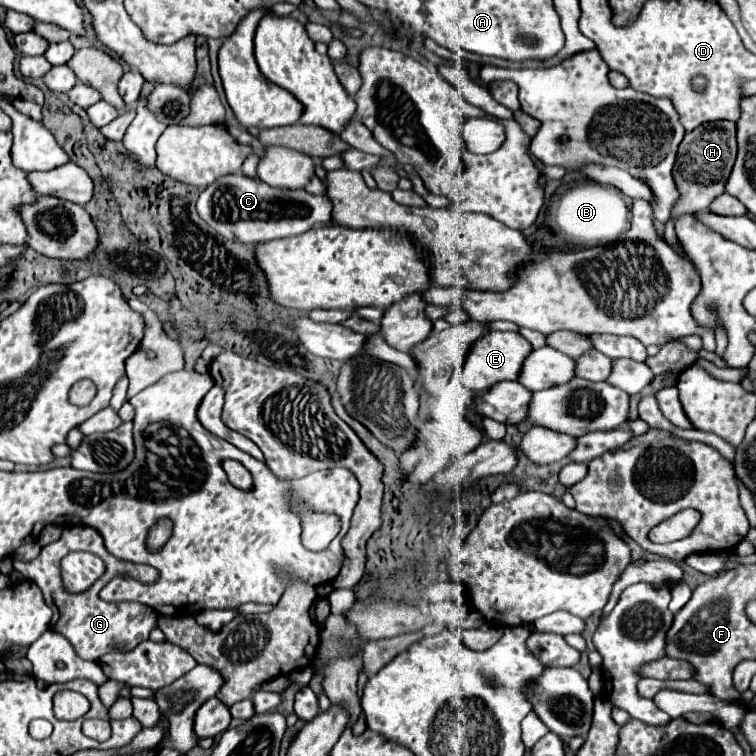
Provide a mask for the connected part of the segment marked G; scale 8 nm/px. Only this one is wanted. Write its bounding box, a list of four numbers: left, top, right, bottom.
[13,524,158,660]

